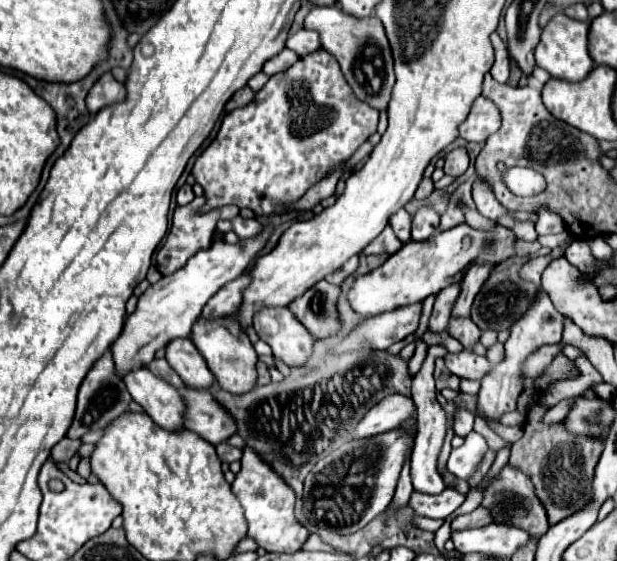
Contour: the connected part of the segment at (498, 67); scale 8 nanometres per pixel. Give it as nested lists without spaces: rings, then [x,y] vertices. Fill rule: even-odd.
[[[492,33],[492,45],[494,45],[494,51],[496,51],[496,61],[490,69],[492,77],[500,83],[506,83],[508,81],[508,75],[510,75],[510,57],[508,57],[508,49],[504,45],[504,41],[498,37],[498,33]]]

